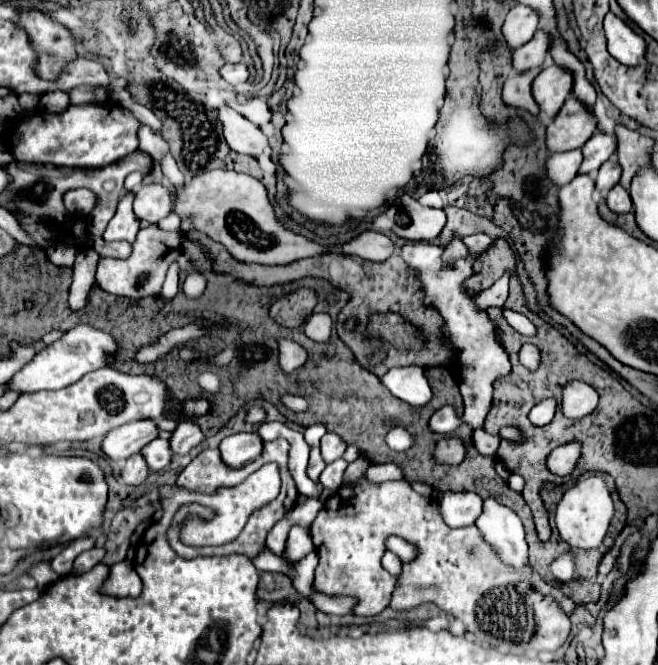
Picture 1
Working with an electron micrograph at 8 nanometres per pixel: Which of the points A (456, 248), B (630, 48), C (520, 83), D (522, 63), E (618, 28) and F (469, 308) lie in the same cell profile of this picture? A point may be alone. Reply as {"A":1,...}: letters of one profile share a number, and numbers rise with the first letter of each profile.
{"A":1,"B":2,"C":3,"D":4,"E":2,"F":5}

